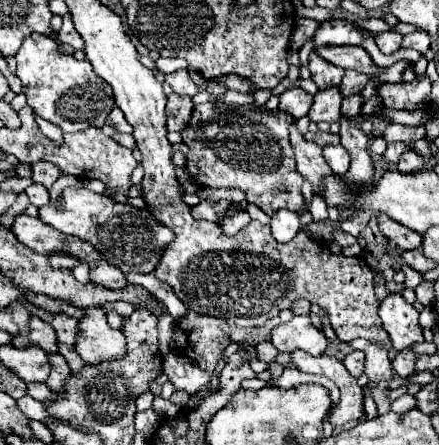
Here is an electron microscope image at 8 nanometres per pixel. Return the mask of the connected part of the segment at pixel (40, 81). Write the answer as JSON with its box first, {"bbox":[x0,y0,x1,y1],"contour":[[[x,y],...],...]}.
{"bbox":[17,33,113,133],"contour":[[[33,33],[17,51],[17,77],[23,83],[27,105],[45,121],[61,127],[63,133],[75,133],[87,127],[103,127],[107,113],[113,109],[111,87],[95,75],[87,59],[77,61],[71,55],[61,55],[57,43],[47,37]]]}

